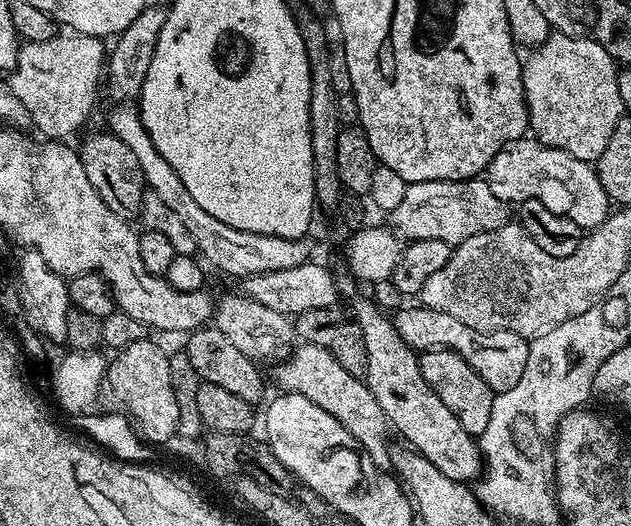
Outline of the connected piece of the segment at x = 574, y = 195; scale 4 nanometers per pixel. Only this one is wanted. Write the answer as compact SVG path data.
M532 136L519 138L503 146L488 165L486 181L490 192L494 192L498 200L519 204L533 198L546 204L550 212L558 212L574 220L574 224L578 224L585 232L599 228L608 219L612 208L611 198L606 188L602 188L593 163L578 160L565 150L544 146Z

